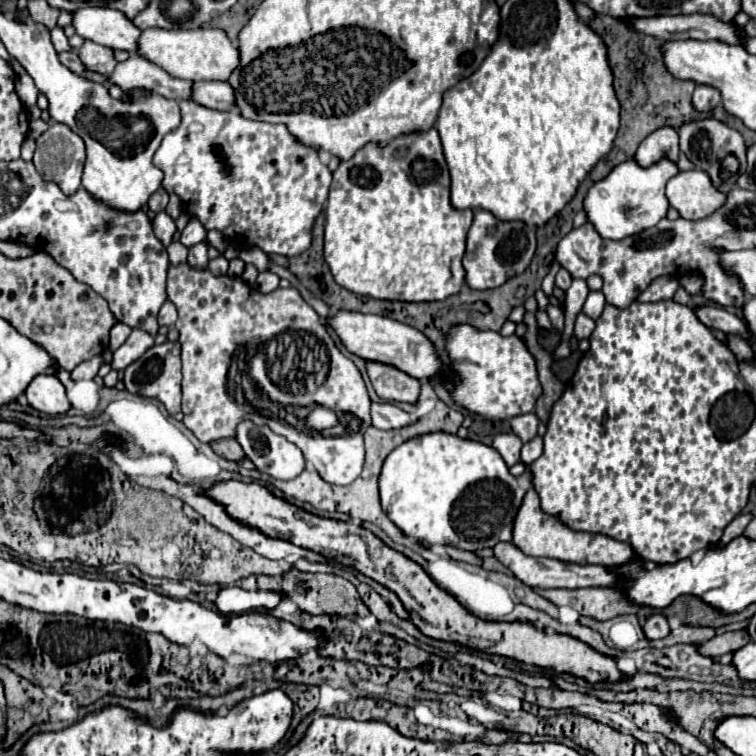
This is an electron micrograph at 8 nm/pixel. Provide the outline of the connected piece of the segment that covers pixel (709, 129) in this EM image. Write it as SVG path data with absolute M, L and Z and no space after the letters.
M703 118L703 120L697 120L697 122L689 122L685 126L681 126L679 130L679 140L681 140L681 152L695 164L695 168L707 172L711 176L711 182L713 186L719 186L723 180L719 178L719 164L721 160L727 156L727 154L735 154L741 162L741 172L745 170L747 162L745 162L745 152L747 152L747 146L743 142L743 136L729 128L727 124L723 122L717 122L713 118Z

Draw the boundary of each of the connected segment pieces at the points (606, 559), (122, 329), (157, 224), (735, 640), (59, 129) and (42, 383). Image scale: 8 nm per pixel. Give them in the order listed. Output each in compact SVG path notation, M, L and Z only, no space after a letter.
M533 488L527 490L523 496L523 506L519 508L519 514L515 516L513 526L513 546L517 546L527 556L545 556L555 558L561 562L573 562L573 564L597 564L597 566L617 566L629 562L635 554L631 546L625 542L619 542L615 538L603 536L603 534L591 534L591 532L575 532L561 524L555 516L549 516L539 506L539 496Z
M117 322L117 324L111 328L111 344L109 344L109 350L115 352L115 350L129 338L129 334L131 334L131 328L129 328L127 324Z
M159 212L159 214L155 216L155 220L153 220L153 232L155 232L155 236L157 236L165 246L171 244L171 236L173 236L175 230L177 230L177 228L175 228L175 222L173 222L173 218L171 218L167 212Z
M725 632L721 636L715 636L707 642L703 642L697 650L699 654L703 656L709 656L709 658L717 658L721 654L727 654L727 652L735 652L739 650L741 646L745 646L749 642L749 634L747 632Z
M55 122L37 140L33 162L39 174L49 182L55 182L63 194L75 194L81 186L85 144L67 126Z
M37 376L25 390L25 398L35 410L49 416L61 416L71 410L71 402L57 376Z

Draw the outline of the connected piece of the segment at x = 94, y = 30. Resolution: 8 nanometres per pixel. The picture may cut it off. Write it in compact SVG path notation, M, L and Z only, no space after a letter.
M81 8L71 12L75 34L107 48L135 52L139 28L133 26L119 10L111 8Z

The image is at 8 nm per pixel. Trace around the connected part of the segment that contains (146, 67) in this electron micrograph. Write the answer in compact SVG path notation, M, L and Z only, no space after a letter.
M131 54L125 62L119 62L107 80L121 90L141 88L175 100L185 100L191 96L191 82L171 78L165 70L135 54Z

